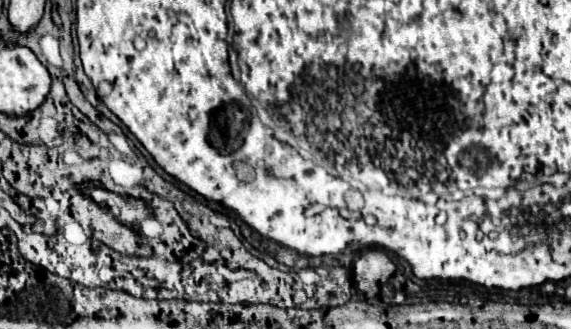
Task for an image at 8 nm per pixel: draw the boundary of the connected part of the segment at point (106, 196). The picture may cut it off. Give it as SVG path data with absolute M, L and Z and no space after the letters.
M84 179L80 183L74 183L74 187L80 195L92 199L100 209L110 211L118 223L136 231L140 237L142 237L142 225L146 221L156 219L154 207L150 207L142 197L114 193L94 179Z

